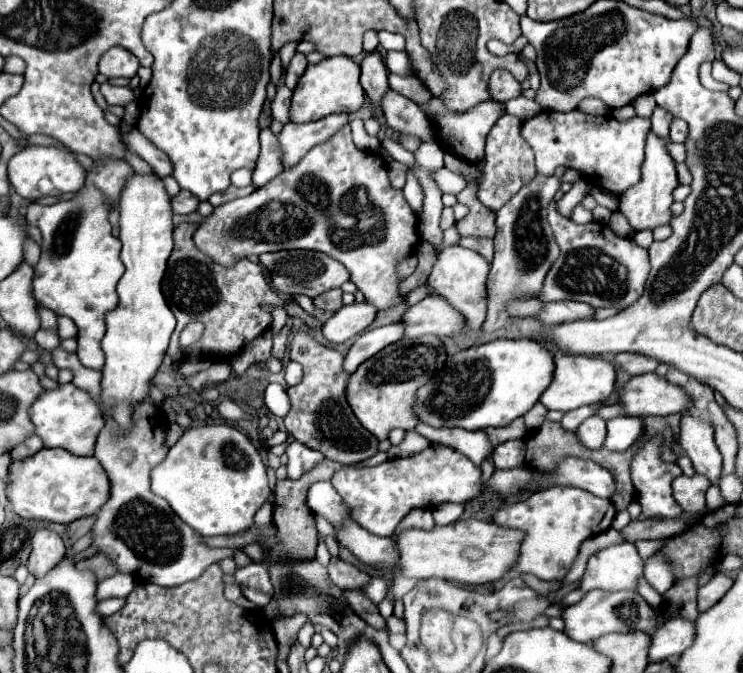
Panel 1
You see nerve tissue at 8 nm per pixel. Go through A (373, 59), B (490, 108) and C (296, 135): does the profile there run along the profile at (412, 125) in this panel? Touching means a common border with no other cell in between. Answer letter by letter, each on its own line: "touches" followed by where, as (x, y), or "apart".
A: touches (380, 102)
B: touches (430, 122)
C: apart

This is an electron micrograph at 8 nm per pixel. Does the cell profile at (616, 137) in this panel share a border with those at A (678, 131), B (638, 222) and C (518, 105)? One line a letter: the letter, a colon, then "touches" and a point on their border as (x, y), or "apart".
A: apart
B: touches (641, 165)
C: touches (533, 116)

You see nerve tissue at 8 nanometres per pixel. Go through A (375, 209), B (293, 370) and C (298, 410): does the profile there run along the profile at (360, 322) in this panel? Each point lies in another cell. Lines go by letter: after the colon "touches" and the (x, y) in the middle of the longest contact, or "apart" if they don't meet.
A: touches (372, 304)
B: apart
C: touches (332, 344)

